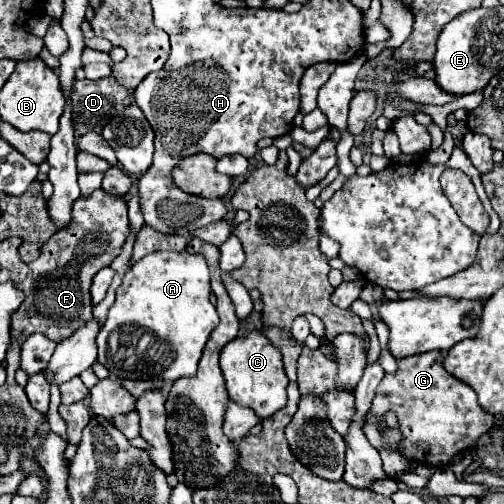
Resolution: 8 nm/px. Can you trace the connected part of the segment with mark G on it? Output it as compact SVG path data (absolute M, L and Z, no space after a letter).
M430 350L428 354L418 354L412 358L402 358L398 360L398 372L396 374L386 374L384 380L380 382L376 396L372 400L372 408L370 412L376 414L376 418L380 420L380 414L384 414L384 410L394 410L400 422L400 430L404 434L404 454L408 454L408 458L430 464L430 466L448 466L452 462L452 458L458 452L464 450L472 450L476 440L486 434L492 424L494 424L494 416L488 414L476 398L476 392L464 384L462 380L454 378L452 374L448 374L442 366L442 352L438 350Z

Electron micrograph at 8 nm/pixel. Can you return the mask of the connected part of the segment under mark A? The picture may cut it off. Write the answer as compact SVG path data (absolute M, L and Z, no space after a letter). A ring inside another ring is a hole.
M156 252L134 262L124 274L124 282L116 290L116 302L108 310L106 324L98 334L98 362L104 364L112 376L174 382L182 376L196 374L200 354L216 324L218 312L214 304L210 304L210 276L204 256L188 252ZM134 326L146 328L146 332L142 332L142 340L148 340L148 346L144 346L144 342L140 344L140 332L134 332Z

